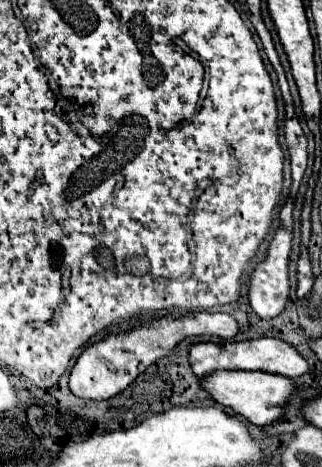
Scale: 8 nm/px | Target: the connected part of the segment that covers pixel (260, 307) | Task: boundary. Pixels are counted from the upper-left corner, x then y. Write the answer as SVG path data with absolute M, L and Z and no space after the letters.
M289 197L285 201L285 205L281 207L279 211L279 219L281 219L281 225L279 229L275 231L275 237L271 239L269 243L269 249L265 253L265 259L261 263L255 265L251 277L249 277L249 289L247 289L247 297L249 297L249 305L251 309L263 317L263 319L273 319L277 317L285 305L287 305L287 299L289 299L289 279L287 279L287 263L289 263L289 251L291 251L291 237L293 237L293 219L291 219L291 213L293 213L293 197Z

